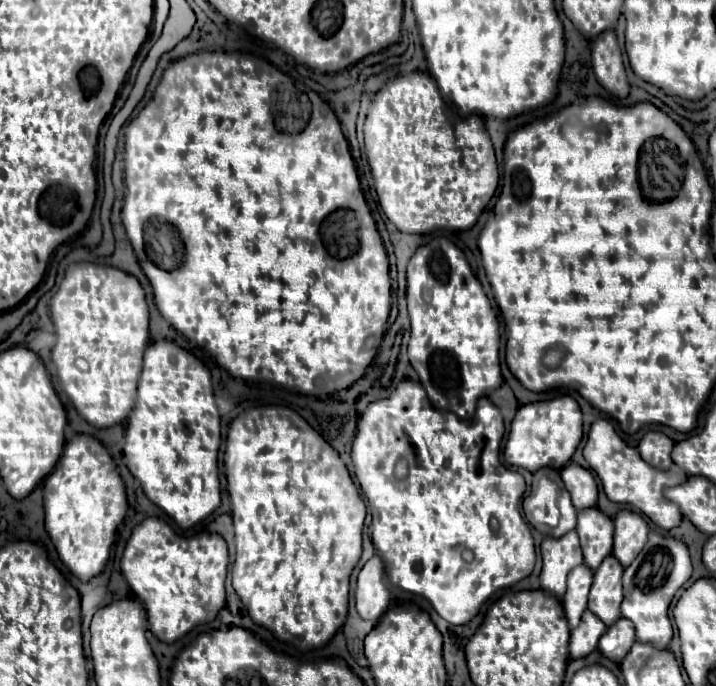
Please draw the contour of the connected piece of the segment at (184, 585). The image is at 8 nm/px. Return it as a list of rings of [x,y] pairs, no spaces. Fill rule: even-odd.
[[[147,517],[141,521],[133,531],[125,545],[123,557],[121,557],[121,573],[133,593],[145,603],[147,619],[151,625],[151,631],[167,643],[177,641],[185,633],[189,633],[193,627],[213,621],[221,607],[225,605],[225,577],[227,577],[227,543],[217,533],[197,533],[193,537],[181,537],[177,535],[165,521],[157,517]]]

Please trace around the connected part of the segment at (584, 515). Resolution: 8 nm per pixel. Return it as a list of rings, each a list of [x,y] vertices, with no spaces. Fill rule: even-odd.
[[[597,507],[581,509],[577,517],[575,531],[581,539],[585,565],[595,571],[613,549],[613,521]]]

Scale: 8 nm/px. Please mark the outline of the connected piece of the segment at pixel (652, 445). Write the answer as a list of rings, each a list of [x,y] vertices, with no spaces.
[[[649,431],[643,435],[643,439],[637,445],[641,457],[657,467],[657,469],[669,469],[671,467],[671,449],[673,449],[673,441],[659,431]]]

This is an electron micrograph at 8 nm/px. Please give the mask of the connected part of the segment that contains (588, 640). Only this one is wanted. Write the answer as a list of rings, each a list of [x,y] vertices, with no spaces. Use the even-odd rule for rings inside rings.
[[[585,611],[579,627],[575,627],[571,631],[571,639],[569,639],[571,659],[579,659],[579,657],[585,657],[591,651],[595,651],[597,641],[605,631],[607,631],[607,625],[603,625],[603,621],[599,621],[599,617],[595,617],[595,613]]]

